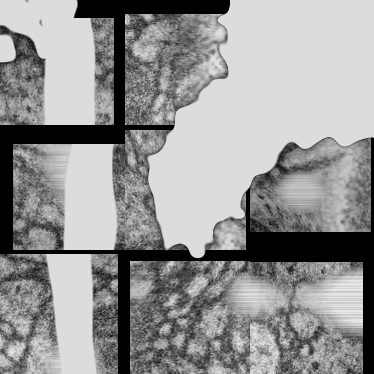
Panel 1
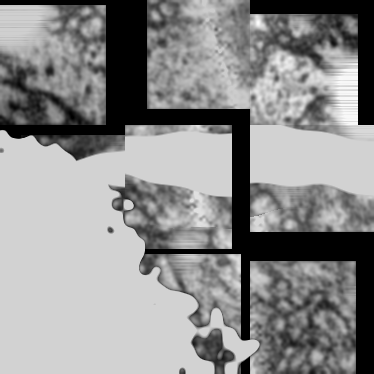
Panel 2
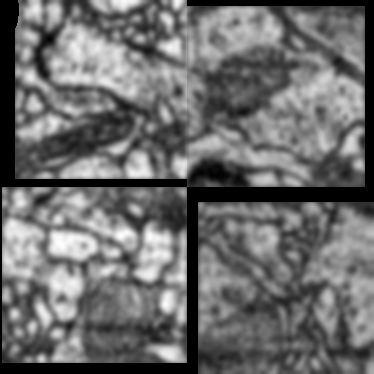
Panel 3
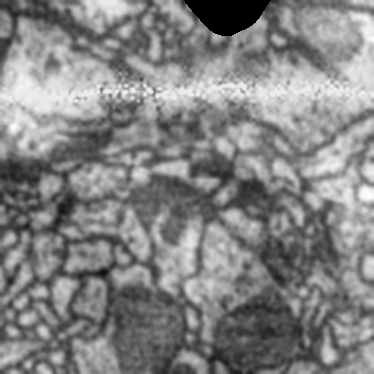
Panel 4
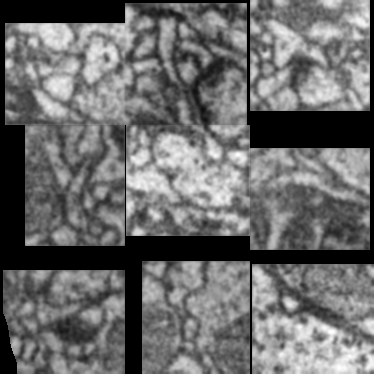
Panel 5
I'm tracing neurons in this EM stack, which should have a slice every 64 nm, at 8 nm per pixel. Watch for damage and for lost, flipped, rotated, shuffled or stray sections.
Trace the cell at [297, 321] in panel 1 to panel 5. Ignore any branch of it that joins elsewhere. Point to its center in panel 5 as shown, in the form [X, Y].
[190, 73]

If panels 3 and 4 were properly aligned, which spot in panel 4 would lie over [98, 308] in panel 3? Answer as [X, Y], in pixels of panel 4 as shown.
[125, 317]

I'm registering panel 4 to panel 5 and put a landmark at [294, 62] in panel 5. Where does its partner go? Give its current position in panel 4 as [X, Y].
[57, 199]

